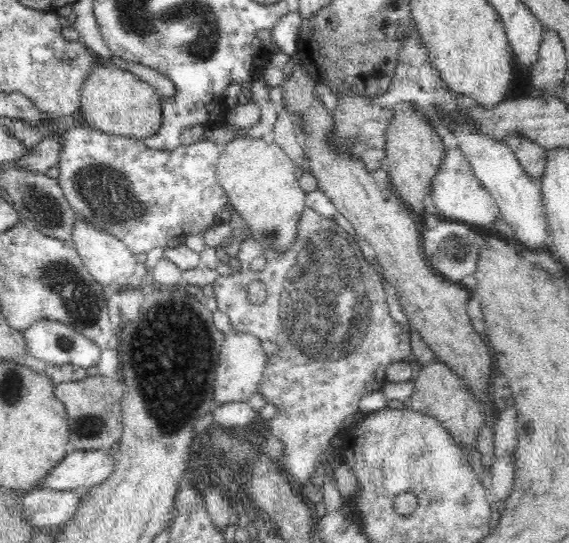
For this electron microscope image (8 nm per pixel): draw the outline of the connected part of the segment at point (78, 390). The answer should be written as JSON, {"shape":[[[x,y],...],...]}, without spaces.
{"shape":[[[87,376],[77,382],[55,384],[54,394],[65,405],[70,425],[69,439],[66,445],[71,451],[114,449],[123,435],[122,400],[125,396],[125,384],[120,377]]]}

